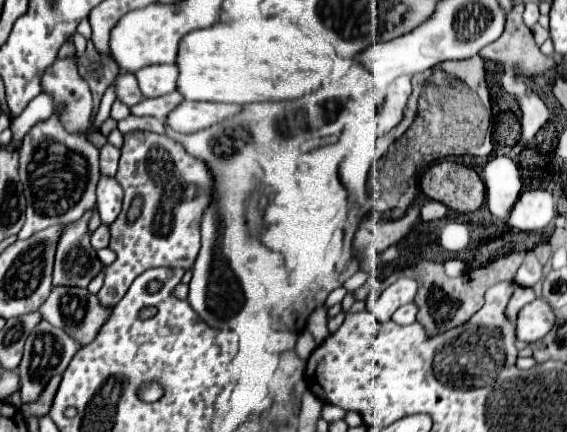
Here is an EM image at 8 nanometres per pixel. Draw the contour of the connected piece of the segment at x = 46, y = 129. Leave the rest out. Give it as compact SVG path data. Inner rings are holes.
M60 114L48 118L46 122L36 124L22 140L20 146L20 182L24 184L24 196L26 196L26 222L18 236L30 238L34 232L44 230L52 224L68 224L82 218L86 212L90 212L96 204L96 184L100 180L98 172L98 148L86 140L80 134L70 134L62 122Z

